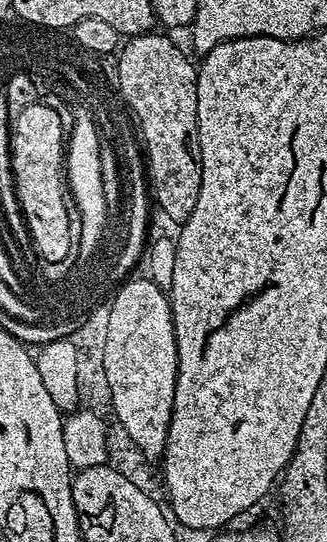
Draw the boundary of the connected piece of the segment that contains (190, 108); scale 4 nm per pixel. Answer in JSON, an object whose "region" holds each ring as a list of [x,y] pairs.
{"region":[[[150,31],[130,37],[120,46],[115,57],[115,84],[121,88],[121,93],[125,96],[124,104],[131,110],[135,121],[137,116],[137,121],[141,124],[139,137],[147,158],[147,181],[151,186],[152,200],[157,200],[156,208],[162,209],[165,215],[178,223],[184,223],[191,211],[195,211],[201,186],[201,148],[197,134],[197,65],[189,62],[188,55],[171,38],[164,37],[169,35],[157,32]]]}

